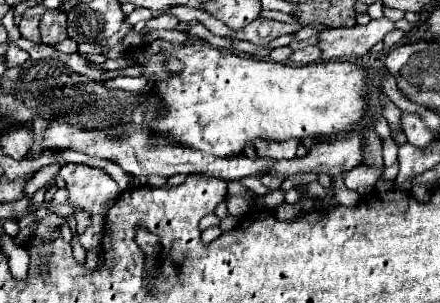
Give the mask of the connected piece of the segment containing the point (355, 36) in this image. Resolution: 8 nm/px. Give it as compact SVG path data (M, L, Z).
M381 17L375 21L369 21L367 25L355 25L349 29L325 29L317 33L321 49L321 61L331 59L343 59L343 57L361 57L365 55L375 43L383 41L383 37L395 29L395 23Z

